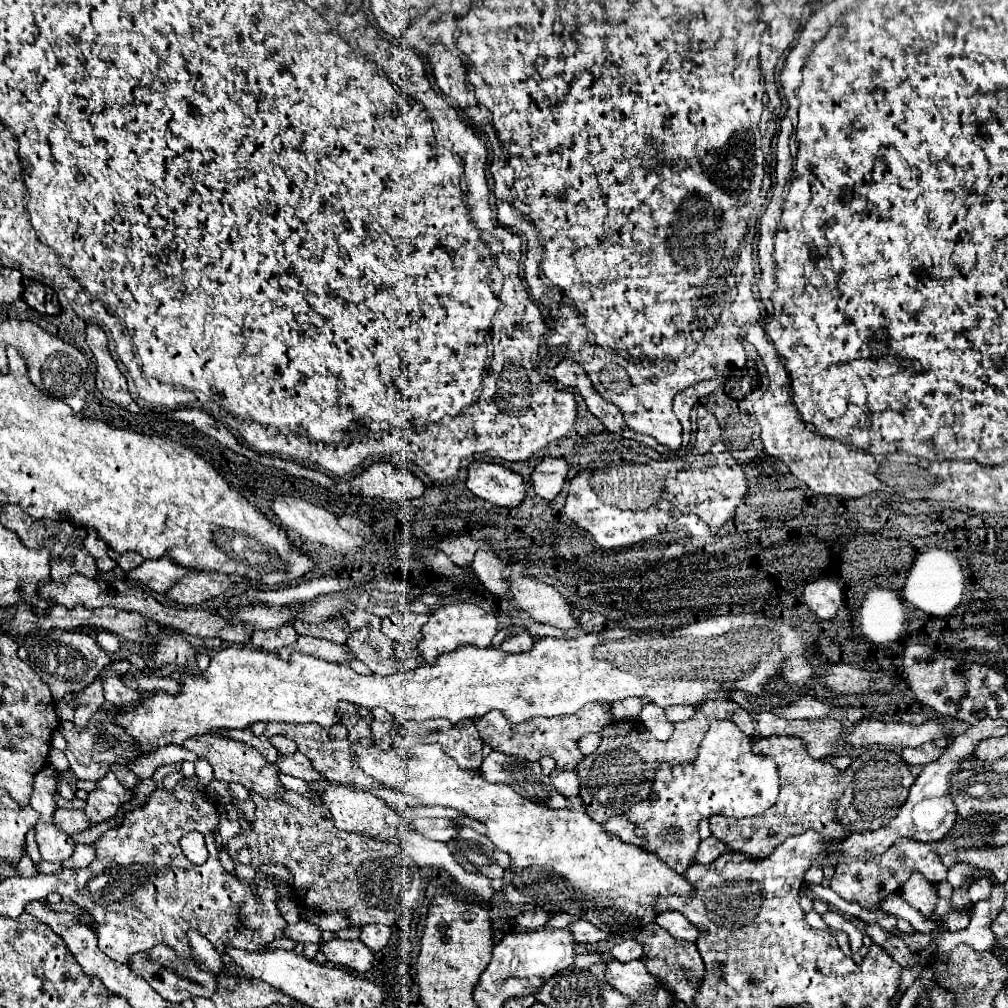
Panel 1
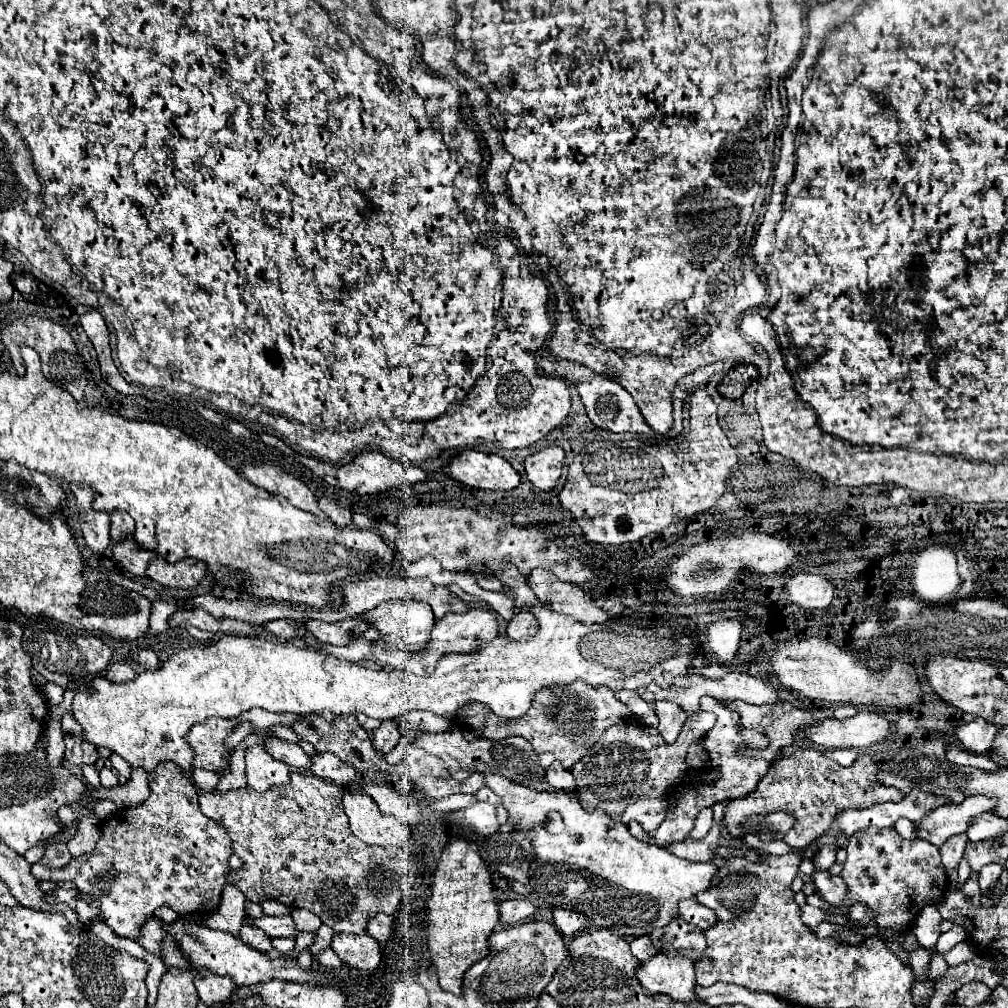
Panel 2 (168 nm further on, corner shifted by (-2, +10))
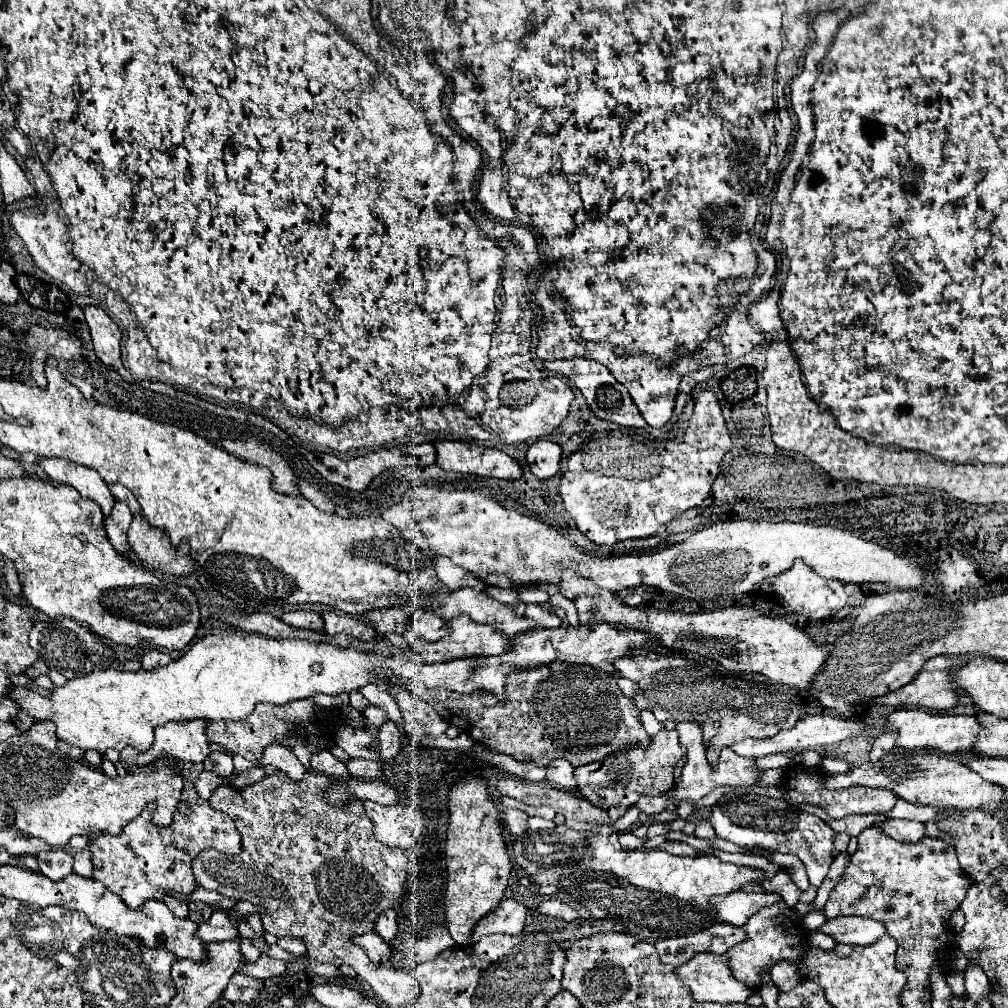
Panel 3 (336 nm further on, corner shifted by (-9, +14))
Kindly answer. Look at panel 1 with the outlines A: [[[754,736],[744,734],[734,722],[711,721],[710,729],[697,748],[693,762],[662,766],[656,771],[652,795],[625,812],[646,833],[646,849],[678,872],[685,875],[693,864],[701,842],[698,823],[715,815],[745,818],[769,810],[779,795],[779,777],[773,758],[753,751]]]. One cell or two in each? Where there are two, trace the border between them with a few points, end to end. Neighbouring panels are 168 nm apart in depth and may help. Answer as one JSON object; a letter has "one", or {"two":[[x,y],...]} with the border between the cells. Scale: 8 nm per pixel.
{"A":"one"}

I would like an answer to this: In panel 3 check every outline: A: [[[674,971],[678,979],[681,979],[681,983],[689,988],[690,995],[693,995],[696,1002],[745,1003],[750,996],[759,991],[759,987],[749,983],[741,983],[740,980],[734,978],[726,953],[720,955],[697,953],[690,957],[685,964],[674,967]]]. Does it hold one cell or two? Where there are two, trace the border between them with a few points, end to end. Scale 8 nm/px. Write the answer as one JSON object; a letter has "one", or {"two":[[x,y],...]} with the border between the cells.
{"A":"one"}

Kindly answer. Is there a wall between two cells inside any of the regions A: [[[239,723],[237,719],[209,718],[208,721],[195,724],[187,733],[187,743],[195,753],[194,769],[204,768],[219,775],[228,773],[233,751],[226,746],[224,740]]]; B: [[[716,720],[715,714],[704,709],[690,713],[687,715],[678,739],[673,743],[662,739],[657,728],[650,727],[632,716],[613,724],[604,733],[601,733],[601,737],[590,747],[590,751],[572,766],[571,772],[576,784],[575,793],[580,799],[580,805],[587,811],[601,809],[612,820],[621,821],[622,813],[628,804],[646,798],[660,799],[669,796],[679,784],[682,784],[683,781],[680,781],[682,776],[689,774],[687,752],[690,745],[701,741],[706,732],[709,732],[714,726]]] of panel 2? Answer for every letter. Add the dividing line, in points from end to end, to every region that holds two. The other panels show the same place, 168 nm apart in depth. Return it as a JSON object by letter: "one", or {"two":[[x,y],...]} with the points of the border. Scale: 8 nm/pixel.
{"A":"one","B":"one"}

